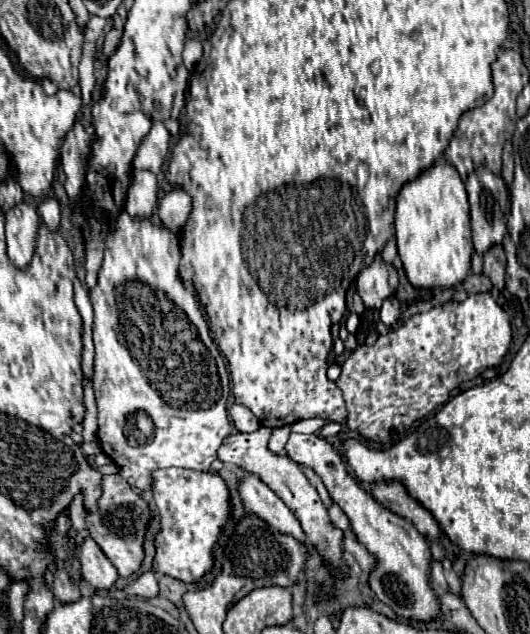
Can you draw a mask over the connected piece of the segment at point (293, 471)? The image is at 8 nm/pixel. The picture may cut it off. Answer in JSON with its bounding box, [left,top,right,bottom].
[219,428,349,578]

